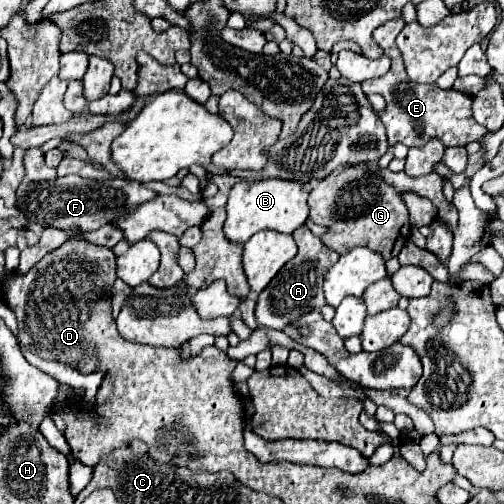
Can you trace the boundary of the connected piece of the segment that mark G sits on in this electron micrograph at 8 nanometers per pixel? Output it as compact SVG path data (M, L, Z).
M350 166L344 170L334 170L324 178L308 198L310 220L314 224L328 226L330 232L322 238L326 246L344 254L356 246L368 246L390 260L402 248L402 238L410 236L410 214L406 202L400 194L392 192L392 186L380 182L376 174L364 170L364 166Z

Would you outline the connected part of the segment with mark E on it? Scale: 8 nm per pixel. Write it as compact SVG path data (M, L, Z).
M392 20L374 32L374 40L382 46L384 54L390 56L392 66L384 76L362 82L362 90L366 94L378 92L386 98L386 110L380 114L380 118L382 118L382 124L386 126L388 144L394 146L396 142L402 142L408 148L412 148L412 146L420 146L424 140L430 140L430 138L438 138L446 146L466 146L470 142L478 142L488 130L484 130L484 126L480 126L472 118L472 96L458 92L454 88L444 90L436 84L434 86L416 84L408 78L404 70L402 54L394 42L402 28L404 28L404 20Z

